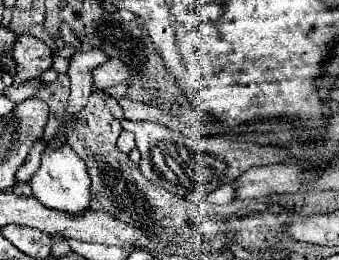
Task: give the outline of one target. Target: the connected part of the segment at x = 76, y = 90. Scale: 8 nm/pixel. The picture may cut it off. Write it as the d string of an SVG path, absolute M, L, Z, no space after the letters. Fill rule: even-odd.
M97 48L89 50L89 52L79 52L71 58L71 66L67 72L71 78L71 98L69 98L69 106L65 110L65 120L73 118L79 110L83 110L89 94L93 92L91 70L95 70L99 64L105 64L107 60L109 60L109 56L105 52L99 52Z

